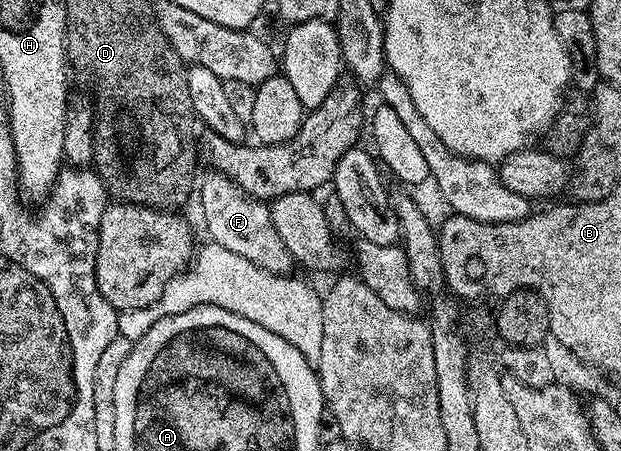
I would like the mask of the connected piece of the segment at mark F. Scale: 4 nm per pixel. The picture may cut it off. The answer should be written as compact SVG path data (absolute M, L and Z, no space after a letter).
M209 173L203 179L199 183L199 195L201 191L201 215L205 218L206 229L209 230L208 238L223 249L231 249L231 253L239 253L239 257L247 257L247 261L271 273L290 274L295 267L293 257L283 245L279 233L275 233L269 207L243 193L239 185L235 185L225 175Z

